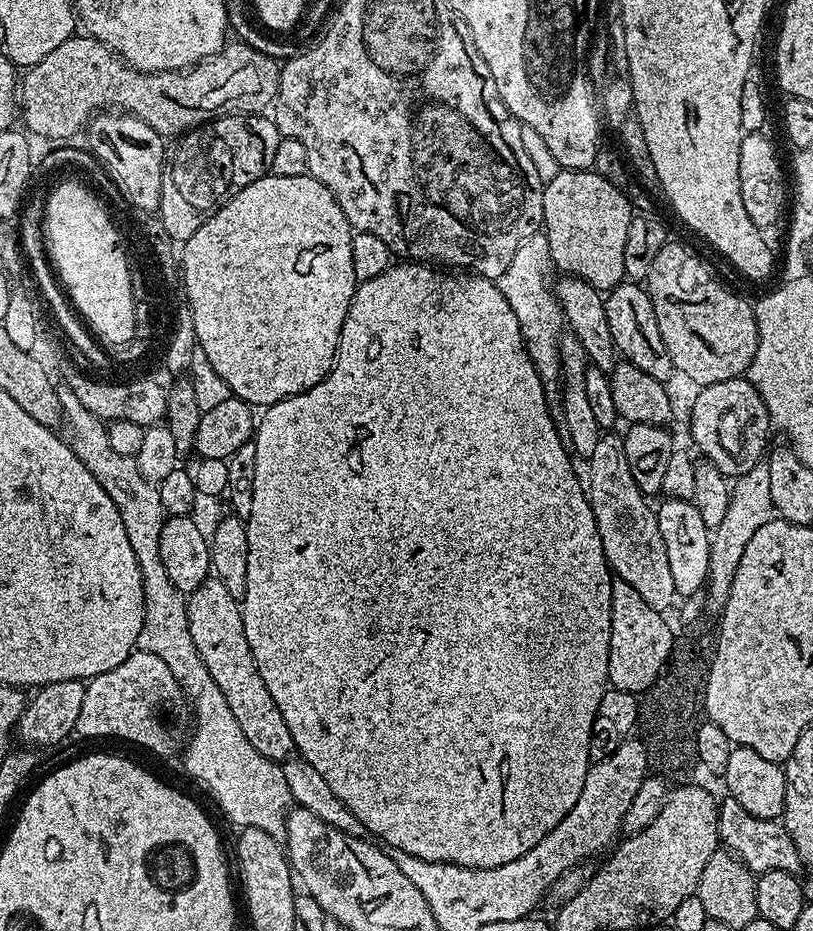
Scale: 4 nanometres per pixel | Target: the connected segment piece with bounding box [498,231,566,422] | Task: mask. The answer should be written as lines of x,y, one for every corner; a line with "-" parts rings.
543,231
535,232
530,238
526,238
526,242
522,242
518,246
517,252
514,253
514,259
510,262
510,266
506,266
506,271
500,276
498,283
502,290
502,298
506,298
506,302
510,302
510,310
514,310
514,318
518,318
518,326
524,339
524,348
534,362
534,370
538,370
538,378
542,382
542,390
546,394
546,406
550,410
552,419
560,422
564,418
564,377
560,367
560,338
565,335
566,321
564,311
560,309
560,303
556,300
553,277
548,277
551,272
554,272
553,266
550,242
545,238

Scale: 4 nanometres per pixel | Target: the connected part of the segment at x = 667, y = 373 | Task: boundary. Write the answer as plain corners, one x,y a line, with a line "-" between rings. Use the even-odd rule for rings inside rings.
621,282
604,296
604,309
606,310
606,323
610,326
612,340
616,344
617,353
627,363
638,366
642,374
650,374
650,378
671,381
674,369
670,355
666,352
666,345
658,332
658,321
654,316
654,308
647,291
639,283

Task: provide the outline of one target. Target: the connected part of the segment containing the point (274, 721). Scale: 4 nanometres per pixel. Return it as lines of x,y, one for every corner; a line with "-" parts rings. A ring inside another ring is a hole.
215,578
204,580
202,586
187,593
186,599
194,650
198,650
202,662
206,662
206,670
210,670
210,678
214,678
218,690
222,690
242,734
246,734
250,746
254,746
254,750
258,750
262,758
277,762
289,759
294,752
290,729
282,718
282,710
278,710
274,698
270,698
270,690
266,690
262,674
258,674
254,654
250,654
241,601
232,596
230,590
226,590
226,586
222,586
222,582

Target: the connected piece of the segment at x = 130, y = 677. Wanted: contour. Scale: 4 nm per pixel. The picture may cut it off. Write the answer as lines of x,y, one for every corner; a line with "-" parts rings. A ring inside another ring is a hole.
139,650
130,653
126,658
126,662
122,662
122,666
114,666
114,670
106,670
106,674
98,674
87,681
86,699
82,701
82,710
78,713
78,722
76,723
75,735
79,736
113,736
116,740
129,740
132,744
137,744
140,748
145,748
148,752
153,752
156,756
172,756
183,749
190,735
190,705
184,696
184,691
178,686
178,680
174,678
174,674
170,674
170,669
166,666
166,662
162,662
162,658
158,658
158,654
146,654

